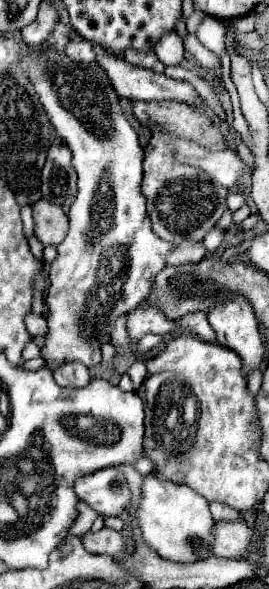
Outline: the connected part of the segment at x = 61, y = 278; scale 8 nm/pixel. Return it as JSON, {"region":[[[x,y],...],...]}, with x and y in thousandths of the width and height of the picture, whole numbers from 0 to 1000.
{"region":[[[104,78],[74,112],[149,163],[201,224],[260,251],[268,282],[290,292],[290,329],[253,360],[260,390],[216,418],[216,438],[193,445],[178,469],[178,567],[156,587],[156,608],[193,628],[216,628],[216,621],[253,615],[305,615],[320,625],[342,625],[379,615],[372,591],[409,581],[409,557],[431,540],[483,523],[498,526],[558,499],[572,469],[617,452],[610,438],[632,428],[632,418],[565,394],[558,367],[543,360],[543,336],[520,329],[535,255],[513,241],[513,228],[454,194],[439,163],[394,122],[357,105],[283,105],[245,92],[208,92],[201,85],[156,78]]]}

